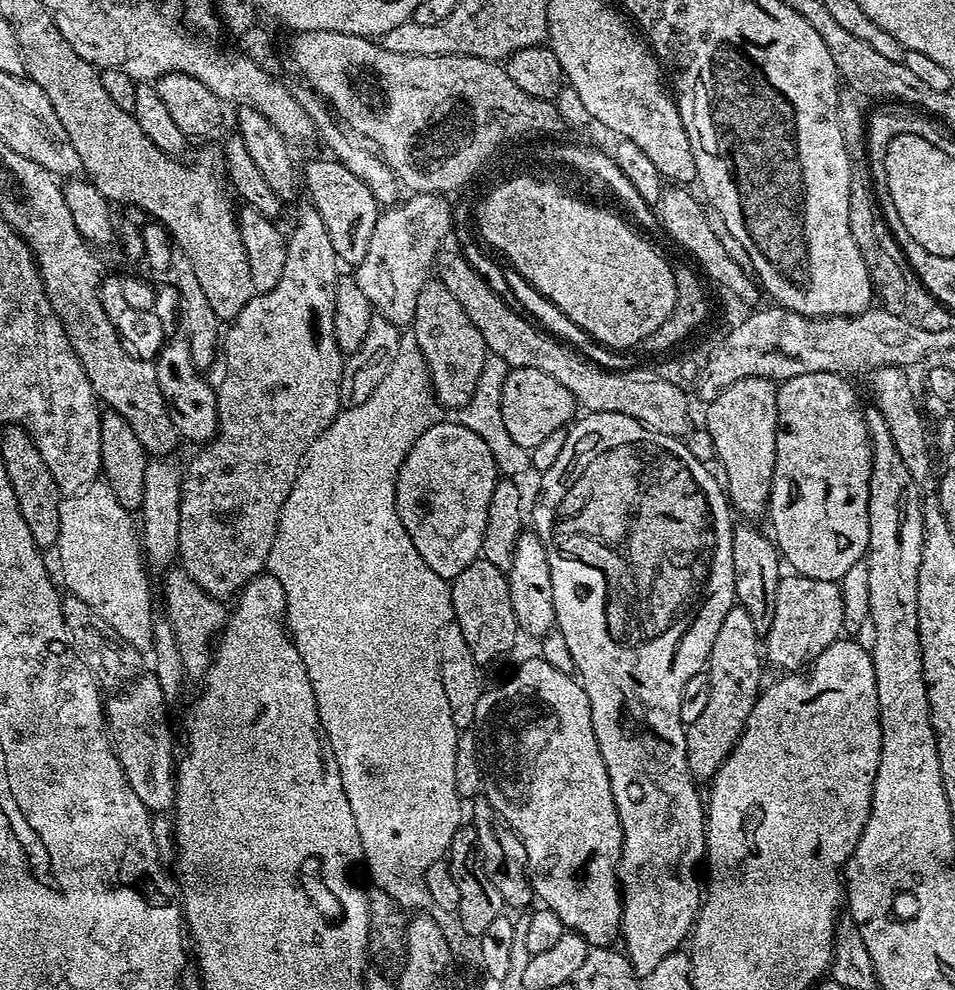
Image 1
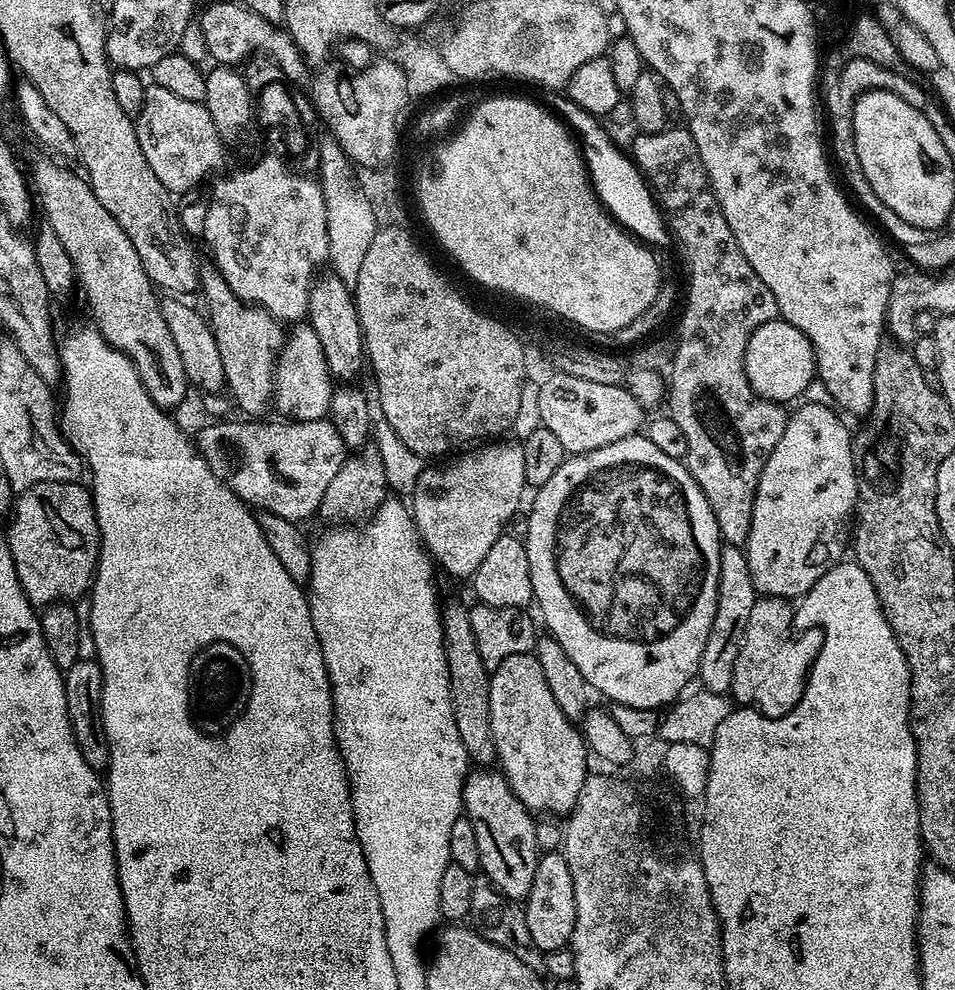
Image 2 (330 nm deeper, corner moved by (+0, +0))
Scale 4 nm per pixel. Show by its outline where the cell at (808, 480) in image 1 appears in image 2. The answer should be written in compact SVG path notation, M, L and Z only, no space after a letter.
M804 402L800 406L801 408L796 413L793 411L789 415L786 422L786 430L782 430L782 438L778 438L778 446L774 446L774 450L758 478L756 497L754 498L754 514L752 515L750 534L748 535L746 545L748 561L750 562L750 578L754 582L757 593L760 596L780 596L783 600L789 602L805 596L814 586L814 582L818 582L818 578L822 578L822 574L826 574L826 570L830 570L835 564L841 563L843 556L840 555L844 552L844 531L847 528L849 531L850 528L847 520L851 521L853 519L858 507L858 456L855 451L852 453L854 436L848 433L847 426L840 421L841 413L835 407L826 404L809 404Z

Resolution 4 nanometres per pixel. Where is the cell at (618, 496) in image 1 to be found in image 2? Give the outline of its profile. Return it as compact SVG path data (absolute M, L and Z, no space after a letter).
M647 435L627 436L618 442L610 442L610 446L602 446L598 450L569 455L562 462L562 466L558 466L558 471L554 473L554 478L550 478L550 482L546 482L541 488L535 489L533 496L536 497L532 500L532 513L528 516L526 543L528 545L528 557L530 558L530 582L532 583L534 604L535 607L540 607L541 617L539 616L539 619L542 621L542 624L542 619L544 619L544 624L548 627L545 628L547 635L553 636L558 642L558 646L562 646L562 650L566 650L570 662L574 662L574 666L578 666L578 670L582 670L582 678L586 678L589 689L596 691L597 688L608 699L608 702L612 704L625 704L626 706L660 710L665 706L671 705L673 700L679 700L685 689L689 687L687 684L691 680L695 681L697 679L702 650L706 650L706 638L710 638L710 626L714 622L714 610L716 609L716 599L718 598L718 562L720 561L720 550L722 547L722 537L718 530L718 522L714 518L714 510L710 510L710 502L706 502L706 494L702 494L698 482L694 482L694 478L688 473L687 463L670 458L667 454L662 454L662 450L658 450L658 446L654 446L654 442L650 442Z

